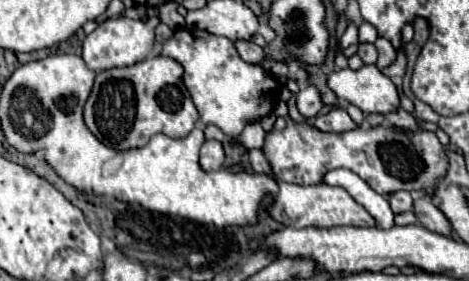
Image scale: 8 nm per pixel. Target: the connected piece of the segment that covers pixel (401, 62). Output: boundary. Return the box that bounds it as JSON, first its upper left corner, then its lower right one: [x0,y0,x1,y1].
[382,51,407,79]

